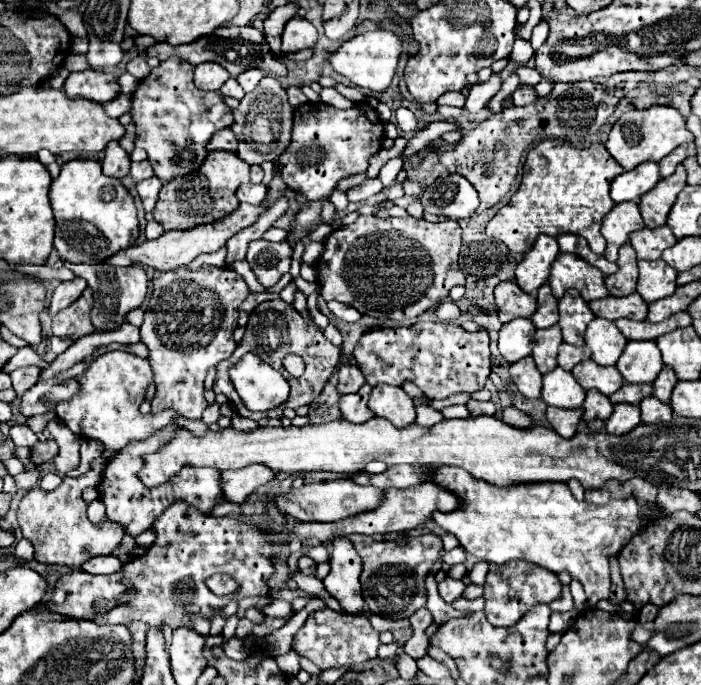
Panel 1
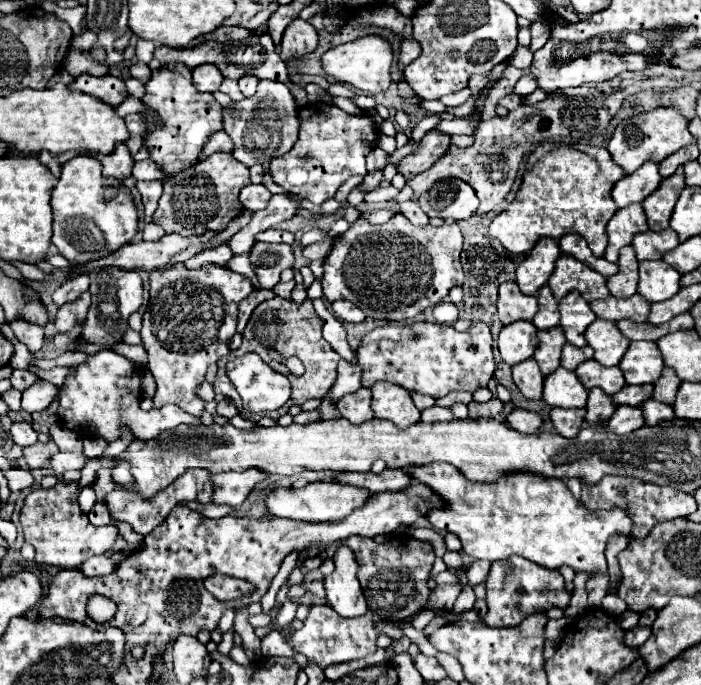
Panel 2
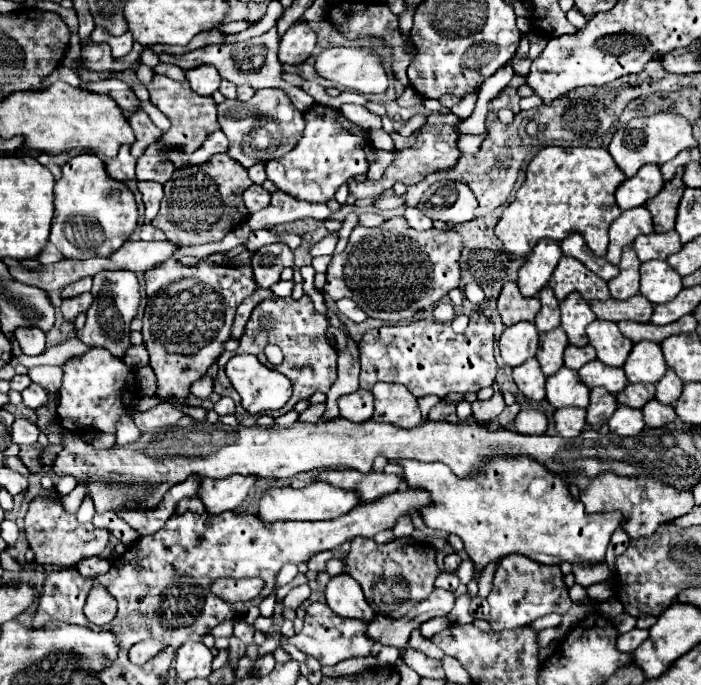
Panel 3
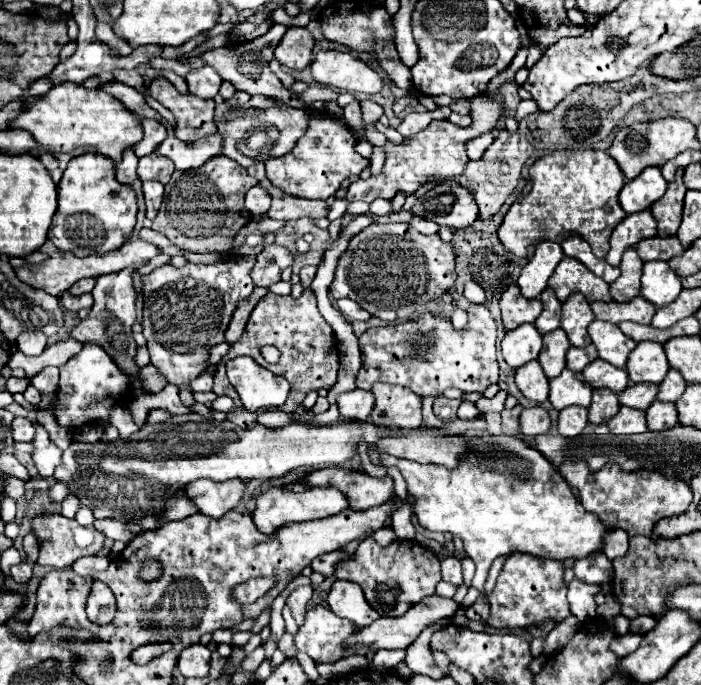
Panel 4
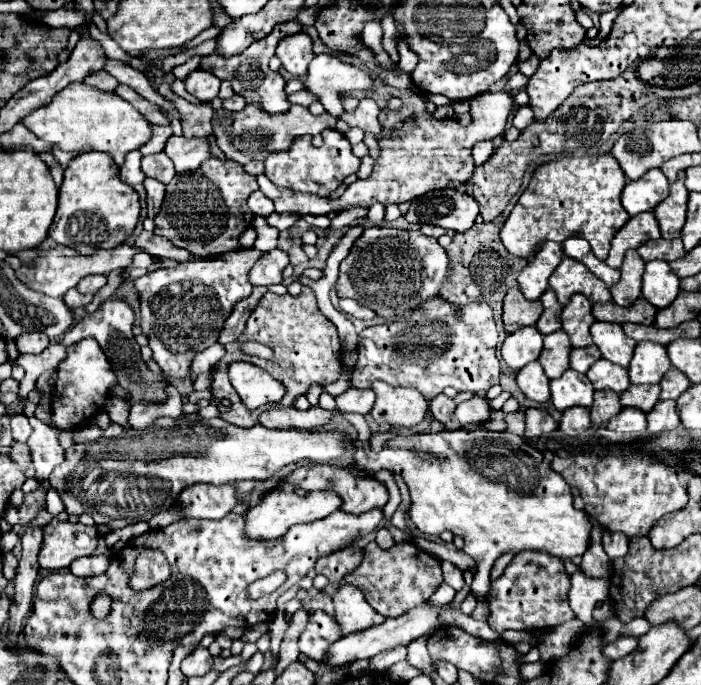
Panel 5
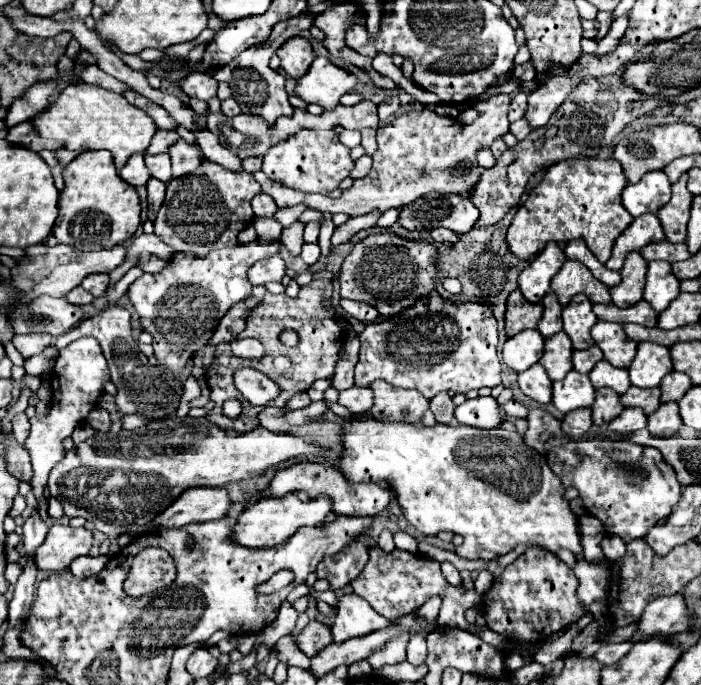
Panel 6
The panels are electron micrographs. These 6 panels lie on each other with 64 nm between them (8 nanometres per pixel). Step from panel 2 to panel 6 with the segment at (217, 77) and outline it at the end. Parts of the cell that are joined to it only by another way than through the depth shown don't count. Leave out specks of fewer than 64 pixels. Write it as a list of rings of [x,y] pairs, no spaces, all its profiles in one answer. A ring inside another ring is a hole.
[[[192,70],[184,82],[180,82],[180,88],[194,98],[200,100],[210,100],[216,96],[218,92],[218,82],[208,74],[208,72],[200,72],[200,70]]]

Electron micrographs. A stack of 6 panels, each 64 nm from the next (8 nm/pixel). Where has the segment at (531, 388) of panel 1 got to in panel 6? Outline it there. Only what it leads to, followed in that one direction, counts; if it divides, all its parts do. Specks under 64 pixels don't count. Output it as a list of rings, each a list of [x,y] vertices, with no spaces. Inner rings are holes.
[[[538,362],[518,374],[518,386],[526,396],[540,404],[548,404],[552,400],[552,380]]]

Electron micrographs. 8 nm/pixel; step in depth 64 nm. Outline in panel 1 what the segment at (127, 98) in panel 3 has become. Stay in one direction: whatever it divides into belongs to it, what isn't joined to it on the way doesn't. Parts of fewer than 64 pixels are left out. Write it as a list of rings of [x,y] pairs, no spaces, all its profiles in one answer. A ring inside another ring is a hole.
[[[90,68],[82,70],[82,72],[70,72],[64,86],[68,90],[68,96],[72,96],[74,88],[80,88],[80,92],[76,96],[94,100],[94,102],[112,100],[120,92],[114,74],[106,74],[106,72],[98,72],[98,70],[90,70]]]

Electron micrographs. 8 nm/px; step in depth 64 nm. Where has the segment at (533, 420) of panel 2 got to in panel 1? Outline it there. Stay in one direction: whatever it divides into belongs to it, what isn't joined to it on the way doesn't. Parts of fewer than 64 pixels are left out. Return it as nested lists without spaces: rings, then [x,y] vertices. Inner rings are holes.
[[[514,406],[502,410],[502,420],[514,428],[528,428],[530,426],[530,418],[526,414],[522,414],[520,410],[516,410]]]

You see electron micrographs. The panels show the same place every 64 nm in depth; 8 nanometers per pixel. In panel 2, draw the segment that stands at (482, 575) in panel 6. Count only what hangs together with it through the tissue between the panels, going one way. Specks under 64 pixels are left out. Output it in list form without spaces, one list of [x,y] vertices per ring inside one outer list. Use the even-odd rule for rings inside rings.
[[[426,464],[426,466],[412,466],[410,474],[414,480],[432,486],[436,494],[440,494],[448,506],[444,510],[434,510],[428,514],[428,520],[436,530],[452,532],[460,538],[462,550],[474,560],[508,560],[510,556],[518,554],[530,562],[536,562],[544,568],[558,570],[560,566],[570,566],[574,572],[590,574],[586,582],[588,602],[590,606],[598,608],[600,600],[608,594],[608,570],[606,570],[606,542],[614,534],[630,538],[632,532],[632,518],[626,510],[614,506],[608,514],[594,514],[582,502],[578,502],[562,480],[540,480],[540,476],[504,476],[496,484],[486,482],[472,482],[452,464]]]

